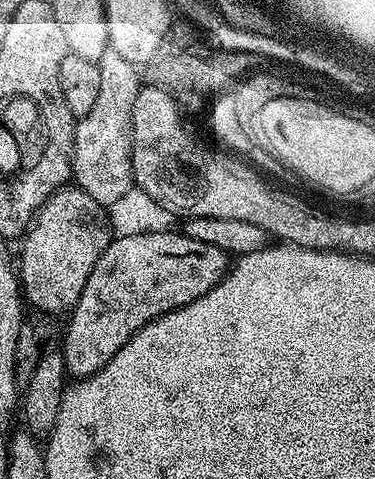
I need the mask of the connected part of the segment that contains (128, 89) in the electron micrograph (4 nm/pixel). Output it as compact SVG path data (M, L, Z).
M108 50L100 59L98 98L94 109L76 123L72 138L72 179L94 201L109 205L134 187L132 177L132 110L134 97L138 97L142 80L137 64L118 57Z

